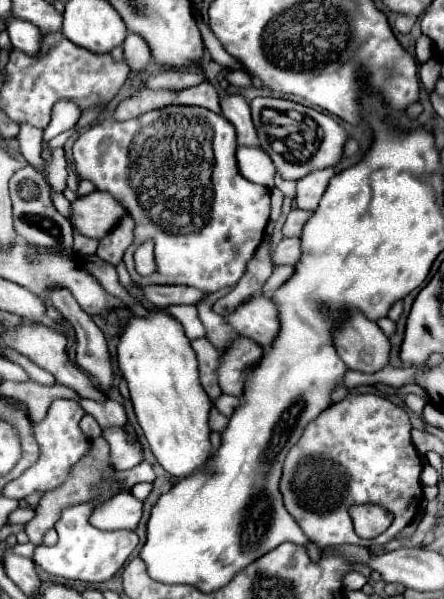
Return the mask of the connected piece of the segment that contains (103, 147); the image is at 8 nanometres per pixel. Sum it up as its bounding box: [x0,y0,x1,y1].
[73,106,271,294]

